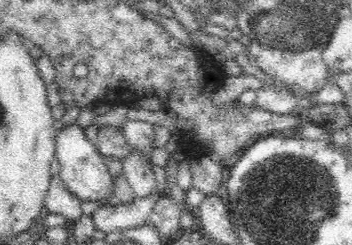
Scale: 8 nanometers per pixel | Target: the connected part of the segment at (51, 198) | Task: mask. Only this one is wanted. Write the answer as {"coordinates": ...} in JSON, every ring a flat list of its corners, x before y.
{"coordinates":[[52,175,48,192,44,200,44,213,58,214,65,220,70,220,72,223,79,222,83,216,81,205,83,201,72,195,61,180,59,175]]}

